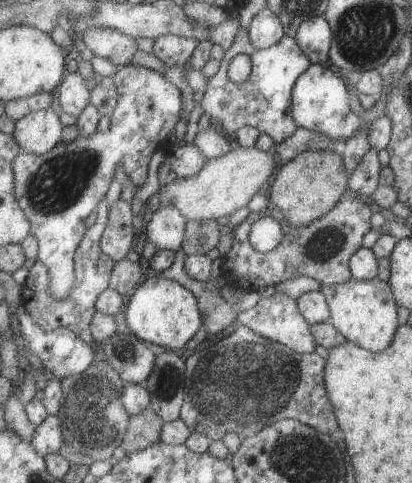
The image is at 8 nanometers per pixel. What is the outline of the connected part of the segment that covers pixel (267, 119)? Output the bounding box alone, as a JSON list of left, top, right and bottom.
[202,27,311,145]

